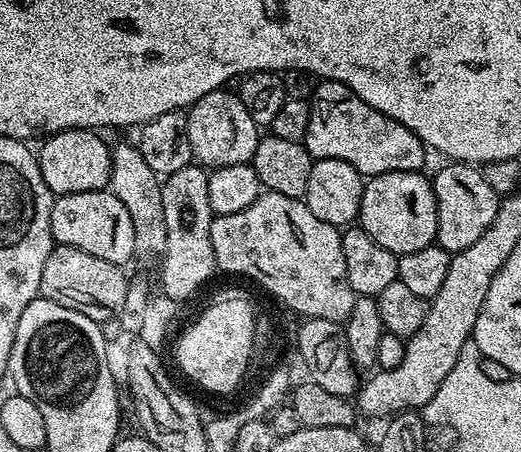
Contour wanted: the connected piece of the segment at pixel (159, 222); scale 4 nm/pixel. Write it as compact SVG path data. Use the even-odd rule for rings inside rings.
M120 142L113 145L111 151L112 167L107 189L118 196L126 212L130 212L130 221L134 223L135 261L159 263L166 248L166 212L162 212L161 179L152 171L150 164L142 160L142 152L133 143L131 146L128 142Z

